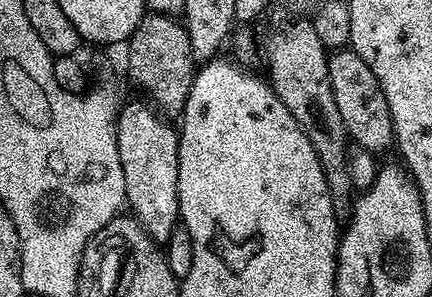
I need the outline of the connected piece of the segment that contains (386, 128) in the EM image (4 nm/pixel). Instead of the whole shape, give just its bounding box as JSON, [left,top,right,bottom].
[328,47,395,155]

